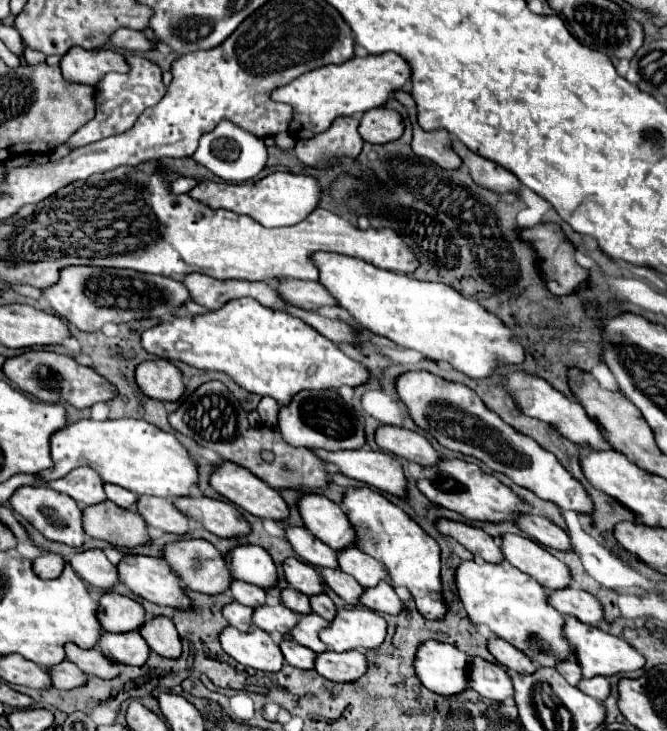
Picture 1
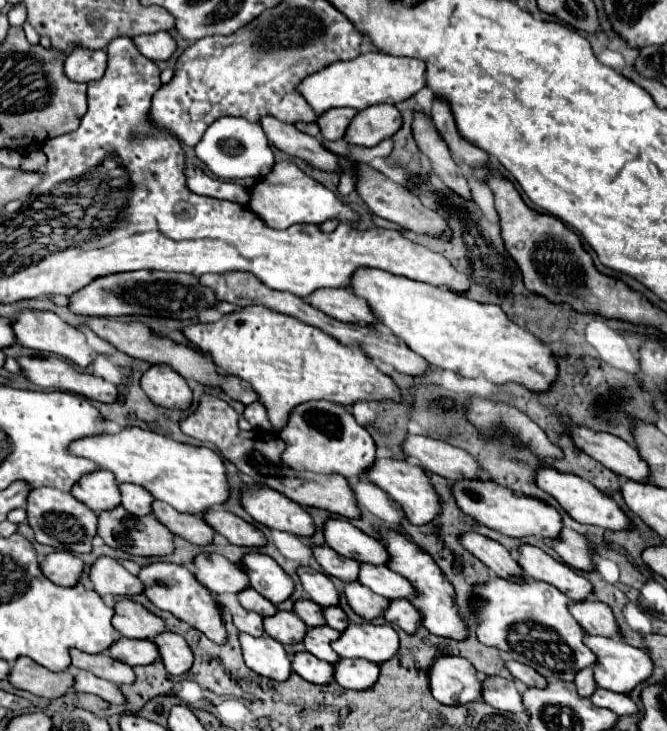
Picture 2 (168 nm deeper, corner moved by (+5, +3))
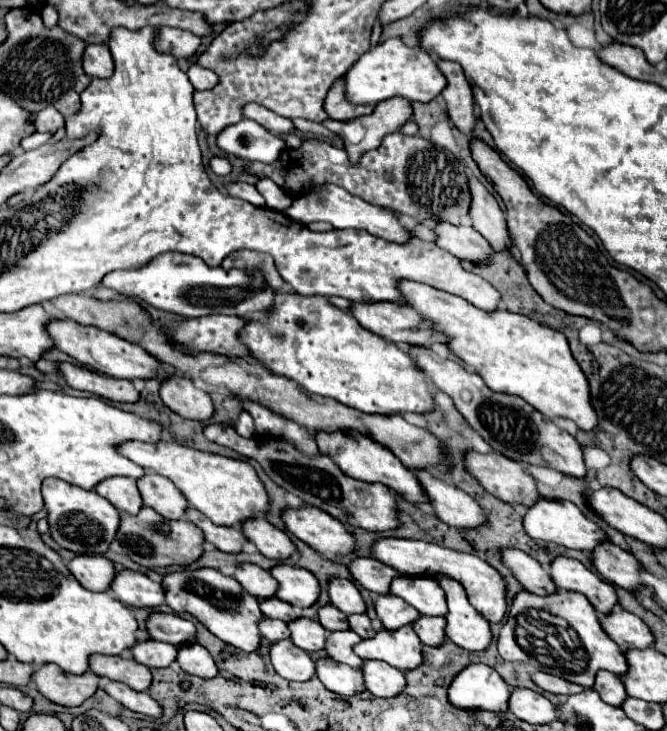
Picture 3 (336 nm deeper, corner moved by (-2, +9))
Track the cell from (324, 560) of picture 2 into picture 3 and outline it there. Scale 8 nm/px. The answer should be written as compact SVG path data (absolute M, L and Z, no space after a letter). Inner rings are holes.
M355 557L347 565L347 569L359 585L363 585L367 591L373 591L373 593L387 593L391 579L397 577L395 569L371 557Z

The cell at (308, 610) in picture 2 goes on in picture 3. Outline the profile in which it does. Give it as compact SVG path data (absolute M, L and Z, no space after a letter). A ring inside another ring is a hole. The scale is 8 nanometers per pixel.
M323 605L317 613L319 623L329 629L329 631L339 631L339 629L349 629L347 625L347 615L341 613L339 609L335 609L333 605Z

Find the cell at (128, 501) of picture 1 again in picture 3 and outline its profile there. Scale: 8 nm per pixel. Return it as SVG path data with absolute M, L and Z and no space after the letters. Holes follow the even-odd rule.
M147 473L137 481L137 489L141 493L143 505L155 509L167 519L183 519L187 499L169 479L157 473Z

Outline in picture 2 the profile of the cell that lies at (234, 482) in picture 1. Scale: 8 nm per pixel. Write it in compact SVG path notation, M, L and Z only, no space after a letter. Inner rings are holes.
M248 487L242 495L242 505L268 529L286 531L300 537L312 537L316 531L310 513L274 489Z

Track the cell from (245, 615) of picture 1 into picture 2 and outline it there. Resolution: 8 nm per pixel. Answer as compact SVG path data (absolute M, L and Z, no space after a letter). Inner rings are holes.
M244 613L244 615L234 615L234 625L238 627L238 631L242 633L250 633L254 637L260 637L264 635L264 625L262 625L264 617L258 615L258 613Z

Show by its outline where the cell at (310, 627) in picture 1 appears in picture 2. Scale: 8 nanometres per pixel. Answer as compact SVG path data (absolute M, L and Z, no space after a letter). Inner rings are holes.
M328 625L326 627L312 627L312 629L308 629L308 633L304 637L304 647L314 657L334 665L340 661L340 657L330 647L330 643L336 639L340 639L340 633L336 629L328 627Z

